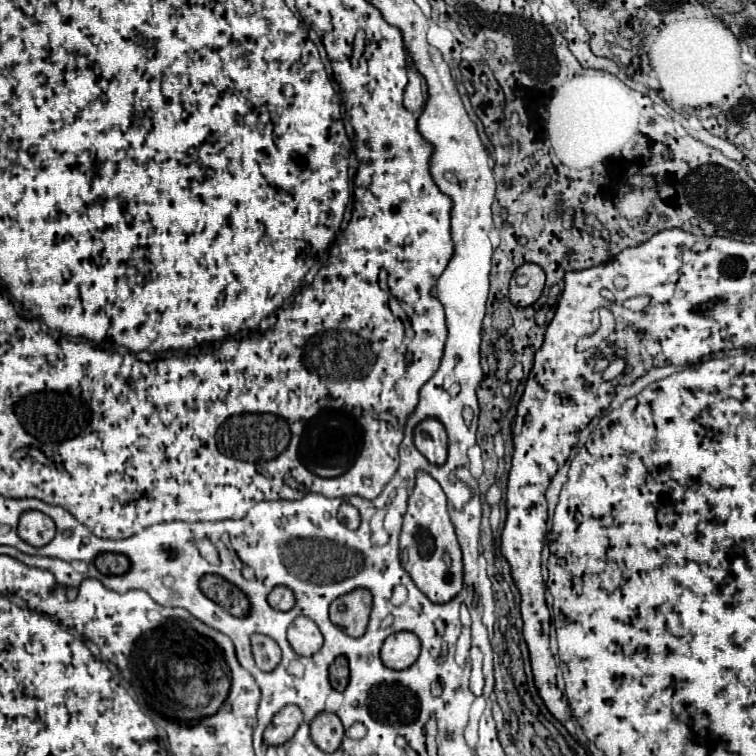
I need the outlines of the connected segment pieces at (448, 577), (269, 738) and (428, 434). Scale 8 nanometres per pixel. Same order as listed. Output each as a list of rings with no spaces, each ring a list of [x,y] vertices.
[[[417,472],[417,482],[409,494],[409,506],[401,532],[401,564],[413,582],[431,602],[447,602],[463,588],[463,562],[453,524],[447,514],[447,498],[443,488],[427,472]]]
[[[285,706],[281,712],[277,712],[273,716],[271,724],[267,726],[265,744],[269,744],[269,746],[285,744],[295,734],[301,720],[303,720],[303,714],[297,706]]]
[[[425,418],[413,432],[417,450],[431,462],[441,466],[447,460],[447,432],[437,418]]]

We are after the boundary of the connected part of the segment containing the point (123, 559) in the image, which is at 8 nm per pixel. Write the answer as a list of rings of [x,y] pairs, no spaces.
[[[101,554],[95,560],[95,566],[101,574],[125,574],[129,570],[129,558],[123,554]]]

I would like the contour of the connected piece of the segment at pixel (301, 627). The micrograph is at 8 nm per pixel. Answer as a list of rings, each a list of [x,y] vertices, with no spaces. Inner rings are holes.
[[[299,616],[293,620],[293,624],[287,630],[287,638],[299,656],[313,656],[321,650],[323,644],[323,636],[317,624],[307,616]]]

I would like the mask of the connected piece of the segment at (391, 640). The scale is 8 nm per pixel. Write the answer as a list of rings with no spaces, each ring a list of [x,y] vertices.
[[[407,630],[391,634],[381,648],[381,658],[389,668],[409,668],[419,658],[419,638]]]

